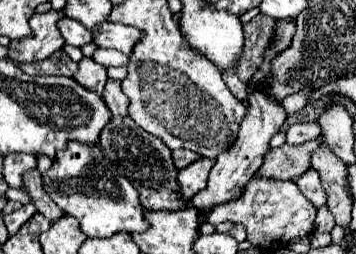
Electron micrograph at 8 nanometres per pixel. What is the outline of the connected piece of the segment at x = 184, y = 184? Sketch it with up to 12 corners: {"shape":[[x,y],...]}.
{"shape":[[197,159],[179,171],[179,195],[191,201],[207,187],[213,159]]}

